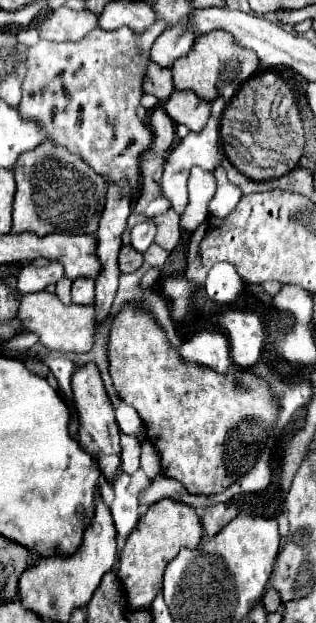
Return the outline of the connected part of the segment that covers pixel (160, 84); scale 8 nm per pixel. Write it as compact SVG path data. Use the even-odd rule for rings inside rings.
M149 62L145 78L143 78L143 90L147 94L153 94L161 102L169 98L173 92L173 78L171 78L171 68L163 68L159 64Z

